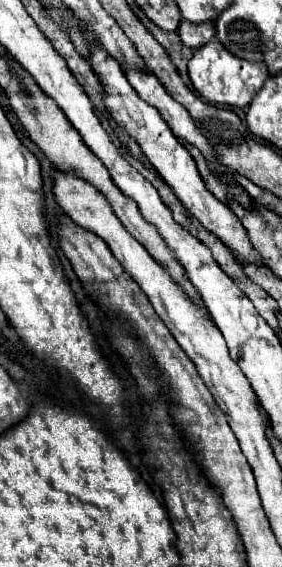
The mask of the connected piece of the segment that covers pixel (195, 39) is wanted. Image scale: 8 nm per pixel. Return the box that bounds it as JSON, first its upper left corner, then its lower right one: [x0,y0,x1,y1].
[178,19,216,49]

